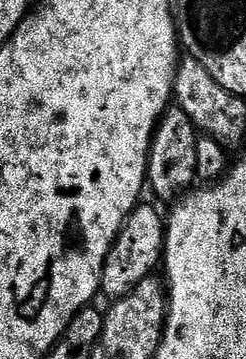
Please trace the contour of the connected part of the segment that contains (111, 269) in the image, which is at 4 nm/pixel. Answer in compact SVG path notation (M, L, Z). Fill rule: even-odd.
M140 203L125 219L121 231L111 244L109 255L103 264L102 296L118 299L128 297L146 277L152 276L160 268L165 240L165 217L151 205Z

